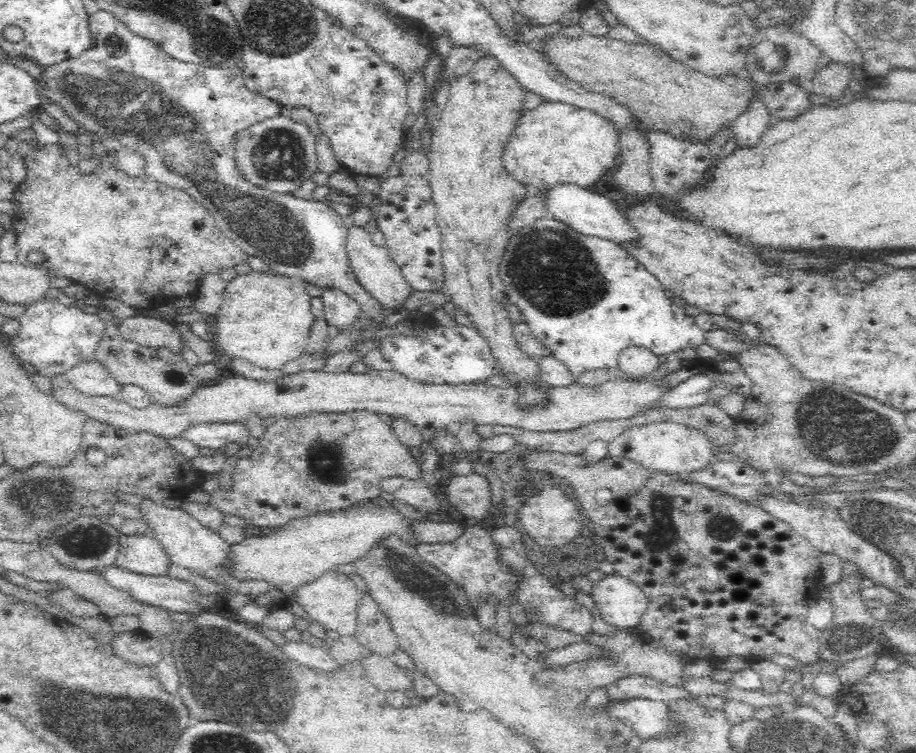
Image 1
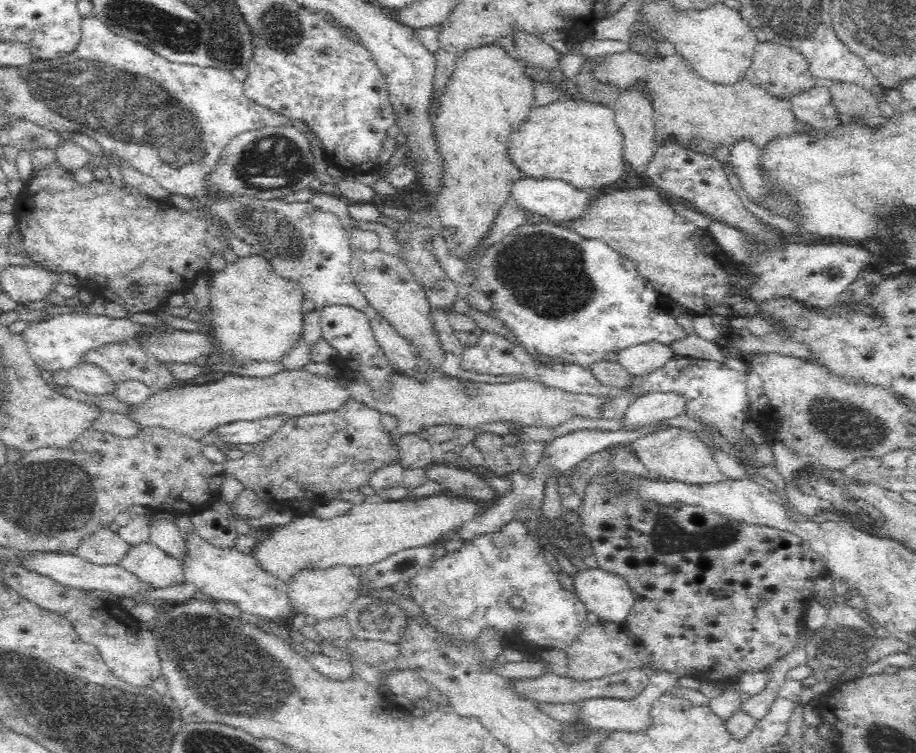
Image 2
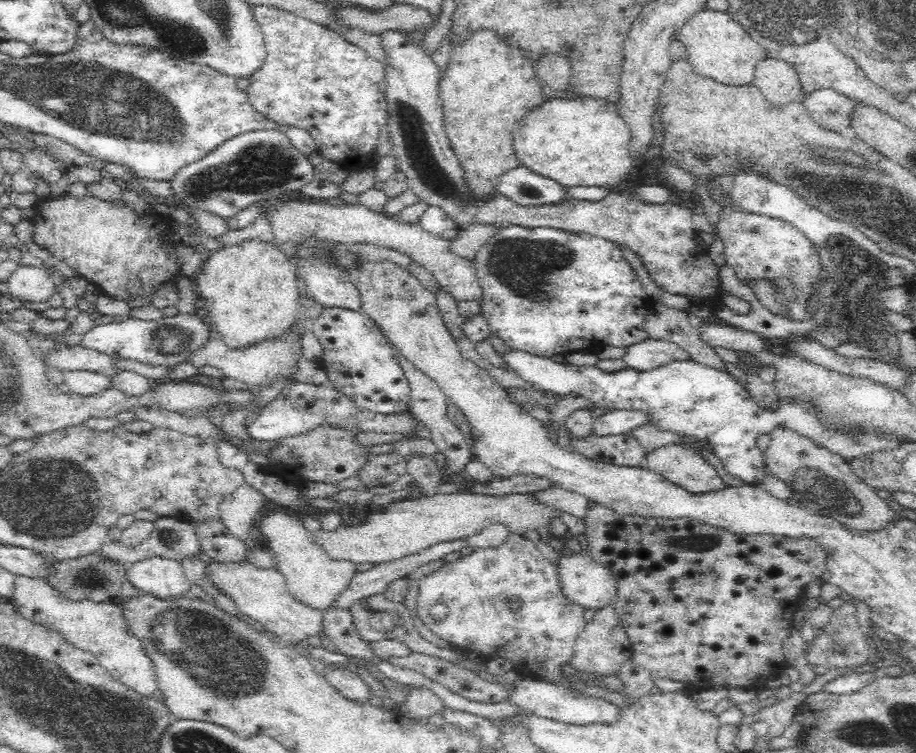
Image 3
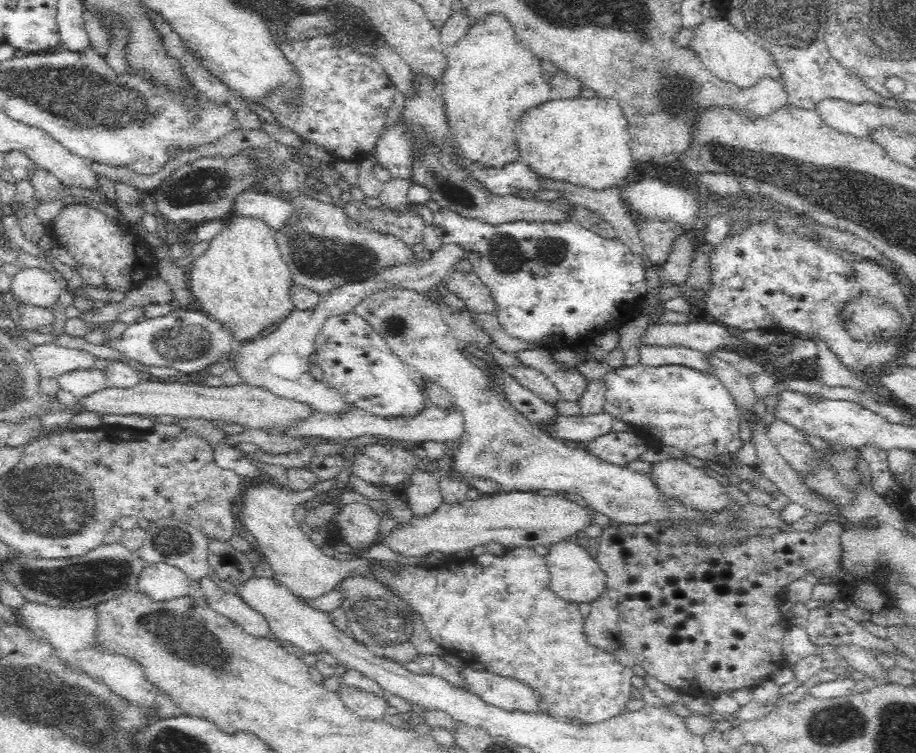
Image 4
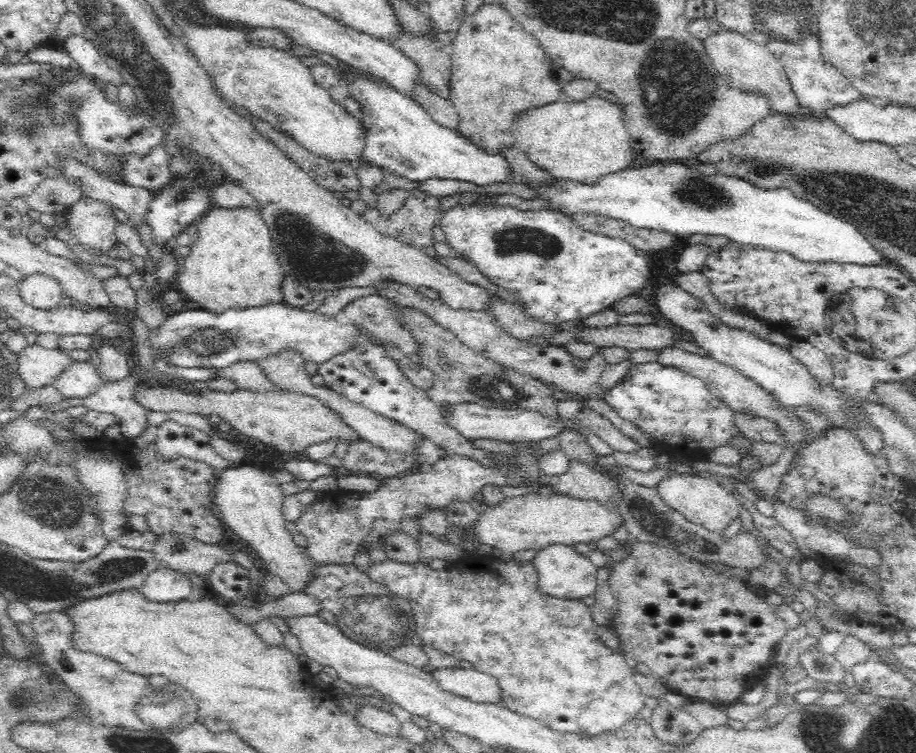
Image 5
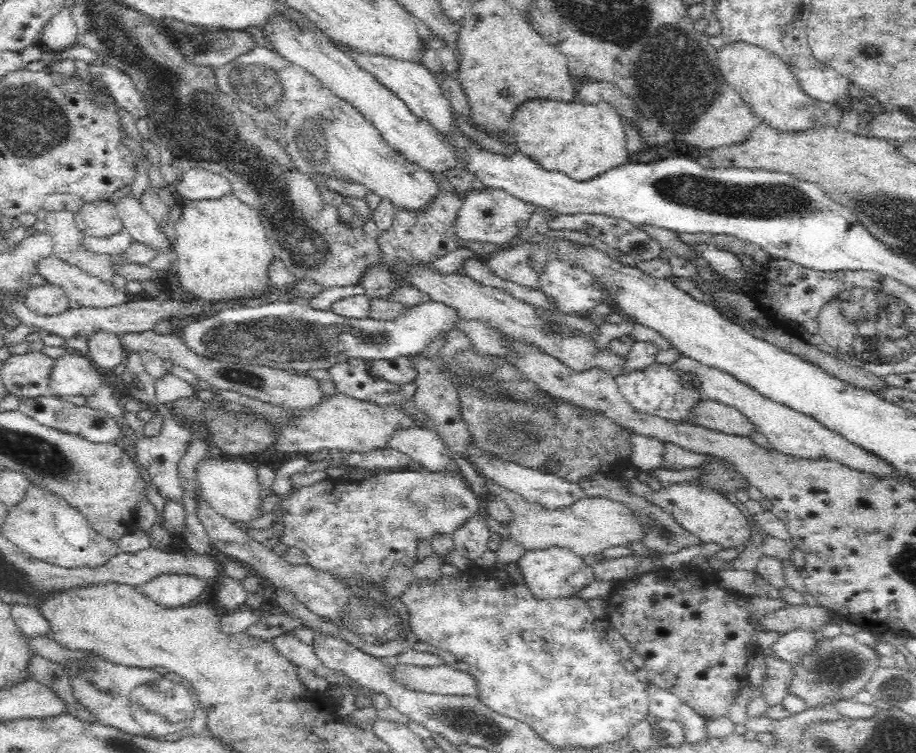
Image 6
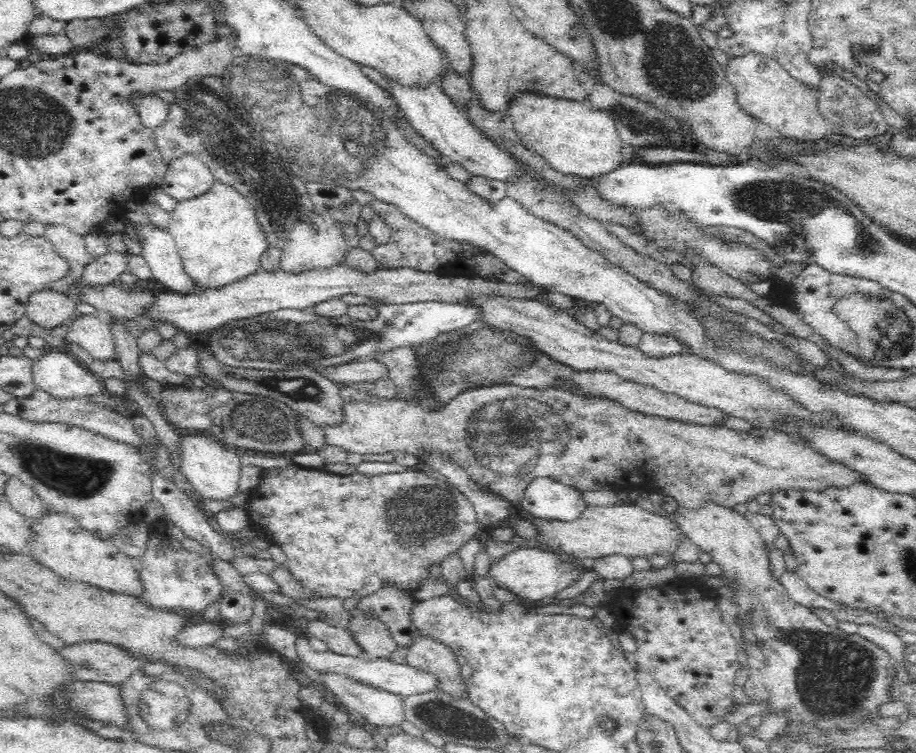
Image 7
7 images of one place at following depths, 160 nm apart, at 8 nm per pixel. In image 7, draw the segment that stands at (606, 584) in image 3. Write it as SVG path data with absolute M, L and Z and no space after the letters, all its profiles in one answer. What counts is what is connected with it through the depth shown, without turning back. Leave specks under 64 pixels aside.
M518 546L512 554L492 563L487 576L493 580L495 586L508 589L522 599L538 601L542 598L555 598L560 590L578 582L585 571L585 567L582 568L580 564L574 564L570 560L561 560L554 552Z

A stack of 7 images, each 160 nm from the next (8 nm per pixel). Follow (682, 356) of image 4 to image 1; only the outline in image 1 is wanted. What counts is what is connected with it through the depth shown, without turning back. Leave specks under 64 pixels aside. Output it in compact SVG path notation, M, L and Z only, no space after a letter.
M643 347L625 348L617 358L619 369L630 378L643 378L661 366L663 359Z

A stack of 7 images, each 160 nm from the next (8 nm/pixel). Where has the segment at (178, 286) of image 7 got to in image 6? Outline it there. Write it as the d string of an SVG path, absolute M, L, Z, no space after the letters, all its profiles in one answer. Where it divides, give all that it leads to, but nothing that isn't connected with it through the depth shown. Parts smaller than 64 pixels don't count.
M127 191L117 192L107 202L114 206L120 215L124 229L130 233L135 245L149 244L159 248L158 254L168 252L173 247L168 238L160 235L154 218L146 212L142 202Z

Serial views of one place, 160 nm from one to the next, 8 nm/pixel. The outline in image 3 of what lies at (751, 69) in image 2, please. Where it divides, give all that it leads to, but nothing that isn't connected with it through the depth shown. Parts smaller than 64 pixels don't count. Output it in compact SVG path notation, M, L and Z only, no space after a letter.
M766 56L760 59L755 83L772 105L785 105L804 97L798 71L780 58Z

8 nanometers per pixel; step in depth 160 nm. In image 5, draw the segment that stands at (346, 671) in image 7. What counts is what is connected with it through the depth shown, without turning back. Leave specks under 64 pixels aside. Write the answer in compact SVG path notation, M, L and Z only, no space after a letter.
M460 667L436 669L432 674L442 689L458 693L471 702L486 705L502 705L505 702L499 680L490 674Z

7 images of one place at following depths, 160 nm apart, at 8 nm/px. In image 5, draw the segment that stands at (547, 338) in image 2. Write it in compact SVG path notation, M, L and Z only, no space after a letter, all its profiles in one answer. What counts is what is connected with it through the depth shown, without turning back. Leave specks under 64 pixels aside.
M460 204L451 210L444 211L444 214L441 214L439 219L439 225L442 228L442 232L444 232L444 236L446 236L446 243L456 249L462 258L471 261L478 269L478 272L482 272L492 284L508 290L508 292L512 294L512 298L514 298L516 302L520 302L520 308L522 308L524 315L527 316L529 320L541 322L541 324L557 326L561 322L578 322L578 320L582 320L582 318L585 319L589 316L602 313L606 308L612 308L612 306L618 304L620 298L629 299L630 297L634 297L634 294L638 294L640 290L644 290L644 288L650 284L650 280L653 279L652 268L650 267L650 261L652 261L650 253L642 249L637 249L620 238L609 238L603 235L585 232L582 228L579 228L578 224L574 223L573 220L570 220L567 215L562 212L548 212L546 210L536 212L520 211L513 207L502 206L499 206L498 209L494 209L494 207L480 209L480 207L462 206Z

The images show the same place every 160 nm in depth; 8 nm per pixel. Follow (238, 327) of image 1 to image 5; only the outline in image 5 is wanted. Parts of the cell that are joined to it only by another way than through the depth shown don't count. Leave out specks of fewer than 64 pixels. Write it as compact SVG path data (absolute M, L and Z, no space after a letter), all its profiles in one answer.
M212 208L197 222L198 235L175 277L178 289L198 302L202 310L222 315L231 309L258 309L283 303L284 270L272 249L272 238L261 212Z

